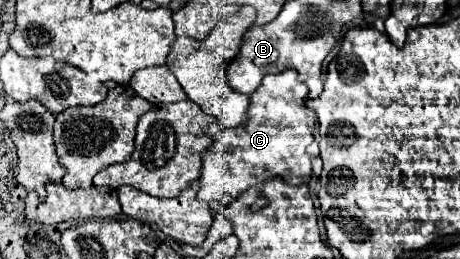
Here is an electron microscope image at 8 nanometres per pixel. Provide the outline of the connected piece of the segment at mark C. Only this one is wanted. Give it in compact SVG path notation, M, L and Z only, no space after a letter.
M285 69L281 73L275 75L267 75L263 77L261 85L255 89L255 93L251 95L251 119L237 129L227 129L221 127L219 123L209 125L209 135L215 137L213 141L213 155L203 159L203 167L201 167L201 189L199 189L199 199L201 201L215 201L217 209L223 209L227 203L231 203L233 199L237 199L243 191L247 191L249 187L255 187L259 183L263 183L269 177L281 175L285 177L289 183L305 183L311 177L311 159L313 159L313 127L317 121L317 115L313 109L309 109L305 105L307 101L307 85L301 83L297 79L297 71L295 69Z

